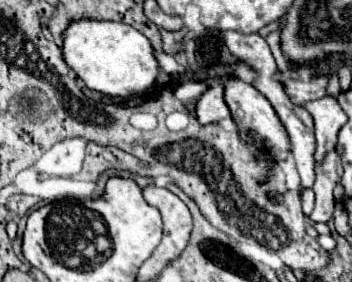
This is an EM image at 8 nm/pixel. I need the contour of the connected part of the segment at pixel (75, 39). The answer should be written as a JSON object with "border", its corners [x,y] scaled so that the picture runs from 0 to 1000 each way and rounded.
{"border":[[[205,71],[182,106],[182,220],[256,312],[301,340],[375,340],[438,305],[449,220],[420,135],[352,78]]]}

